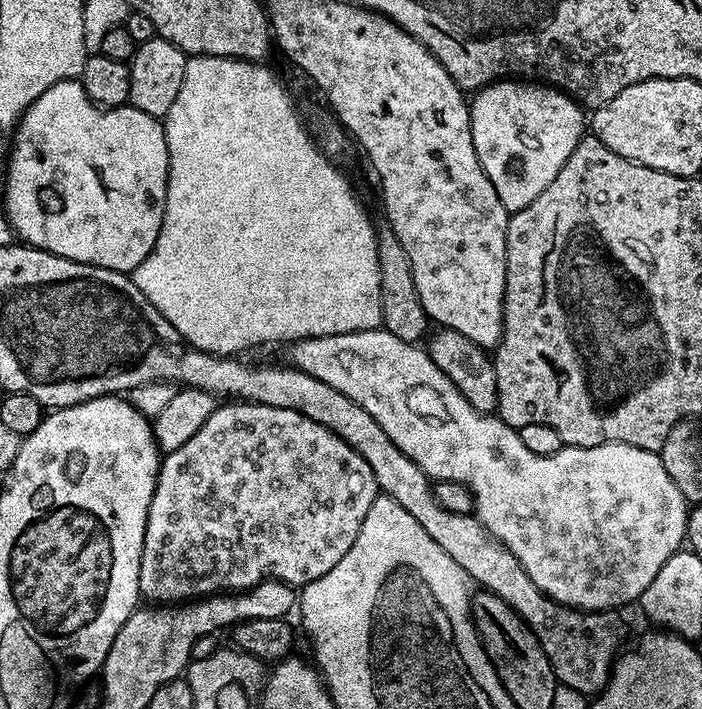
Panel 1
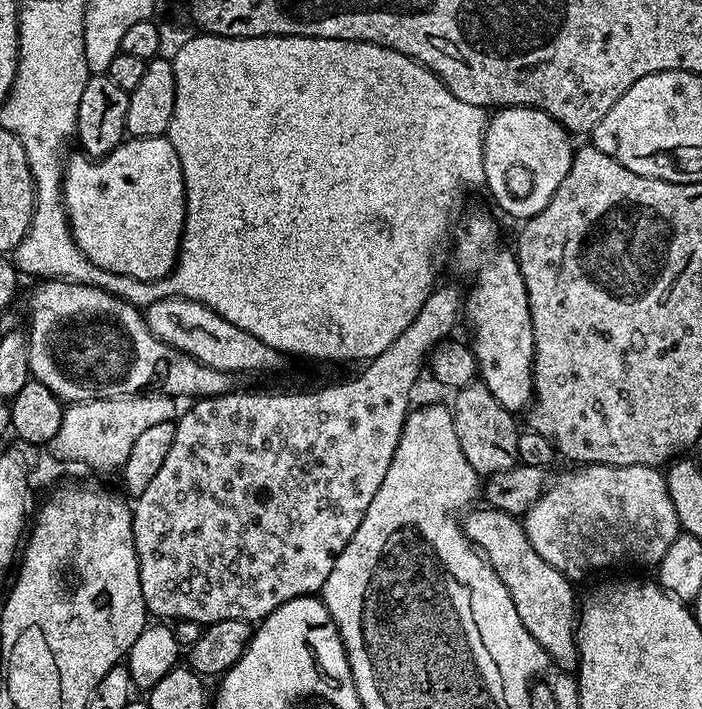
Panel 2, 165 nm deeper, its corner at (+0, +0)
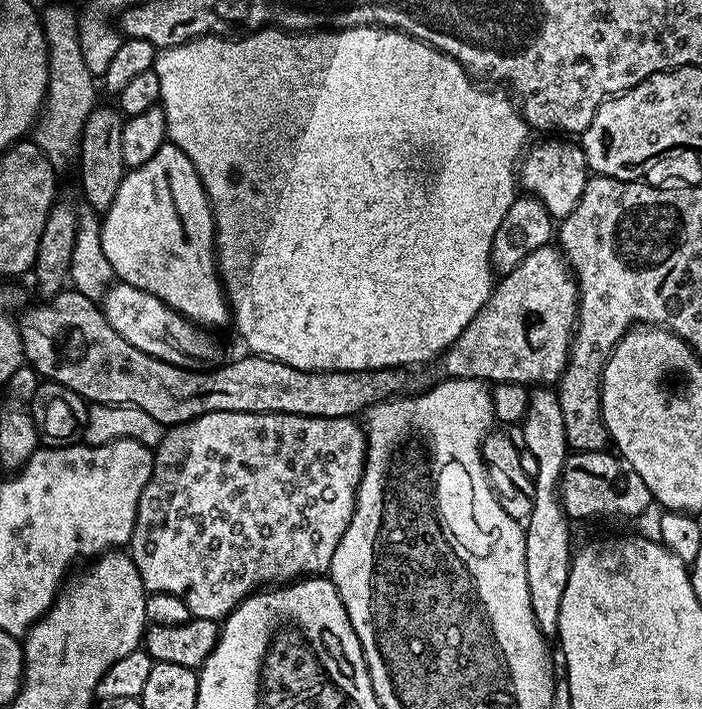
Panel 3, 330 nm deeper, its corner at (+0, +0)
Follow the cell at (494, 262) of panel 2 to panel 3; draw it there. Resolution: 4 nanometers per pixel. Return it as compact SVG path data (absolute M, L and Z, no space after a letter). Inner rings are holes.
M537 387L529 395L528 408L525 410L523 421L518 429L524 435L523 451L534 454L534 459L538 461L538 474L534 477L536 486L534 510L530 510L527 521L523 525L524 541L526 542L526 582L530 590L530 606L534 610L534 622L541 634L546 638L552 638L558 633L558 614L562 614L562 593L566 591L566 578L570 578L574 547L572 548L572 532L568 529L570 519L560 500L560 475L562 475L564 464L570 455L566 438L566 421L562 419L560 397L551 387Z

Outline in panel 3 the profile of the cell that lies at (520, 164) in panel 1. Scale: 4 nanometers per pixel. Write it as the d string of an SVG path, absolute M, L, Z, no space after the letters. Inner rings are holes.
M568 138L552 139L556 140L544 140L536 145L533 143L523 153L518 165L518 184L527 195L538 197L552 215L553 221L559 222L572 213L574 206L578 206L582 190L586 190L590 169L579 143L572 141L571 144Z

